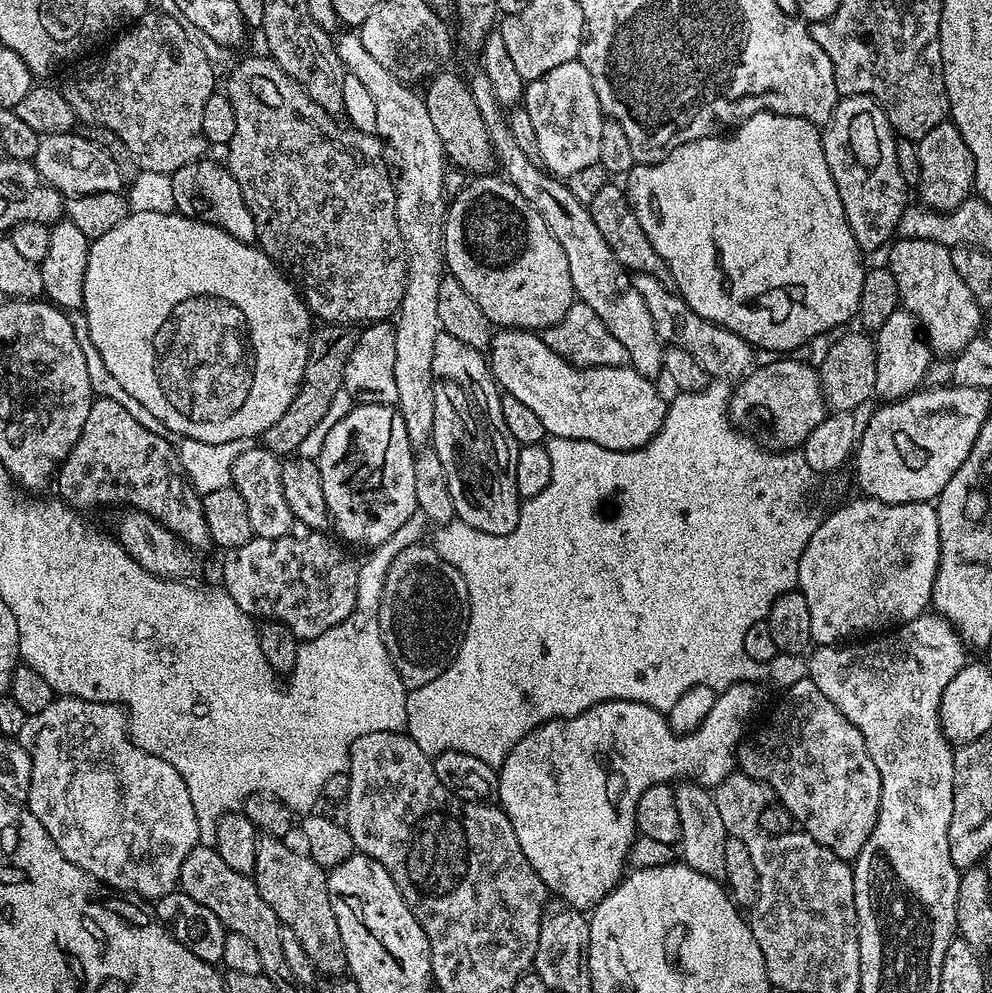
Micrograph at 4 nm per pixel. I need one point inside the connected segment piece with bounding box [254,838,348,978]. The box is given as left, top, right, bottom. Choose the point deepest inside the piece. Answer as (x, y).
(294, 886)

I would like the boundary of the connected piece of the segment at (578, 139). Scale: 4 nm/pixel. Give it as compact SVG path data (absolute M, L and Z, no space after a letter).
M579 59L566 61L544 76L527 81L522 108L528 112L534 124L543 167L553 176L567 178L599 161L602 126L606 117L600 108L594 82Z

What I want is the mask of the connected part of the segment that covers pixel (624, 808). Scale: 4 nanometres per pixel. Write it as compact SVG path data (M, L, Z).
M745 682L743 684L731 684L730 687L723 689L723 691L717 695L714 706L710 710L710 714L706 714L706 718L702 718L702 726L698 726L692 732L679 733L674 731L669 726L668 718L665 713L658 712L656 708L646 706L642 702L630 702L629 700L607 700L601 704L595 704L593 708L586 710L577 716L565 716L562 720L551 720L545 724L539 724L533 732L526 734L526 738L522 738L518 742L518 746L514 746L514 750L510 750L510 754L504 759L504 763L501 764L498 769L500 773L500 798L498 804L499 807L503 808L506 818L510 818L510 826L514 826L514 834L518 838L518 846L522 846L522 854L526 854L526 858L530 862L530 866L534 866L534 870L538 874L538 878L542 878L542 882L548 887L548 891L553 897L562 899L570 906L574 906L575 908L579 908L581 910L591 910L595 908L598 902L602 902L602 898L606 898L606 894L610 894L613 890L615 890L616 885L620 883L622 877L625 875L626 865L628 863L628 851L630 850L633 840L635 840L638 835L636 831L636 811L638 810L638 798L642 798L642 794L646 794L646 790L650 790L650 786L654 786L655 784L672 784L673 782L695 782L705 786L715 786L722 783L724 779L726 779L726 777L733 772L733 770L737 767L736 750L739 748L741 740L745 739L746 736L744 727L747 726L748 720L755 718L756 711L758 711L760 708L760 692L756 688L759 687L757 687L755 683Z

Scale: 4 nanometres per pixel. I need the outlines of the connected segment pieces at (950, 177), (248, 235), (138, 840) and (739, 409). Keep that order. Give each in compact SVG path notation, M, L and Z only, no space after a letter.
M945 122L934 126L930 134L919 140L918 149L917 158L920 163L918 192L920 192L919 203L923 207L930 208L933 212L948 212L973 195L976 183L976 159L955 124Z
M201 158L187 164L175 173L174 184L188 200L175 201L174 208L181 216L191 216L206 224L215 224L217 228L229 232L236 240L251 241L256 236L256 223L252 217L244 196L240 193L238 182L233 178L227 167L215 164L212 160Z
M76 696L53 698L50 706L46 706L46 710L29 716L26 726L22 726L18 739L28 749L32 763L32 781L26 807L34 814L34 818L38 818L38 822L42 822L46 834L50 834L50 838L58 846L58 850L62 850L68 861L88 873L91 879L99 880L101 885L109 889L117 888L120 891L117 893L120 894L137 892L138 895L145 896L149 902L155 902L161 896L170 894L179 885L182 862L186 854L190 854L190 850L194 850L201 843L200 818L196 814L197 801L194 799L189 781L184 780L182 774L178 774L178 770L174 770L170 762L157 756L149 756L136 745L135 740L130 738L130 724L121 705L99 704L93 700L79 700Z
M772 358L769 364L753 367L731 393L728 411L737 425L761 424L768 431L771 447L796 450L826 415L824 395L820 389L820 373L815 367L792 358Z

